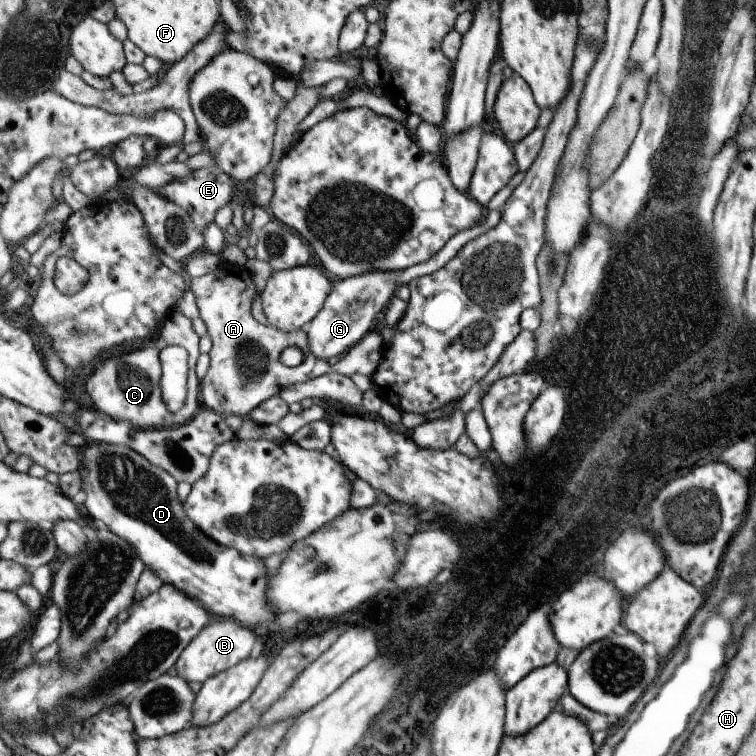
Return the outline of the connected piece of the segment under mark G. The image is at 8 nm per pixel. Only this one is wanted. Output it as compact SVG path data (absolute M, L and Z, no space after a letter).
M367 272L347 280L337 279L335 291L306 327L311 354L321 360L329 360L334 356L341 358L370 335L377 314L386 311L398 293L397 276L399 272Z

